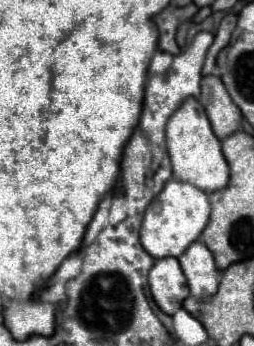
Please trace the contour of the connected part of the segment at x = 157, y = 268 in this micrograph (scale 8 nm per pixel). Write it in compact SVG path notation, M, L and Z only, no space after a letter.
M177 258L155 260L149 272L149 288L153 300L165 314L175 314L181 308L183 300L189 296L189 288Z

